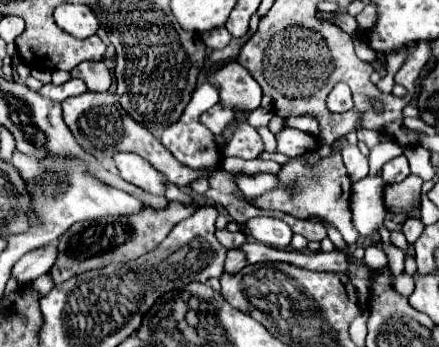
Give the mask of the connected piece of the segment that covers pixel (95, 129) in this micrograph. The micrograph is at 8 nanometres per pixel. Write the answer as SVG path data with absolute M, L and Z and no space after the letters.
M87 91L83 95L65 99L61 105L63 105L63 119L69 127L69 131L73 133L77 143L97 159L113 157L115 153L121 153L121 151L137 153L139 157L147 159L159 173L163 173L171 183L175 183L179 187L187 187L189 183L193 183L201 177L211 177L215 171L221 171L221 165L195 171L195 169L179 163L177 159L173 159L173 155L161 145L161 141L157 137L153 137L153 133L149 133L149 129L145 129L141 123L133 123L133 119L129 119L127 111L123 111L123 107L117 103L115 93Z

